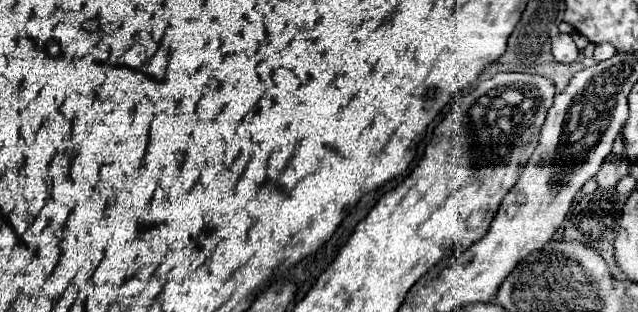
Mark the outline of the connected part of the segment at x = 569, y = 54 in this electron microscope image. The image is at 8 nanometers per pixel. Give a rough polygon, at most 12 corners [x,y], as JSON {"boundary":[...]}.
{"boundary":[[559,33],[553,39],[553,57],[559,63],[579,59],[571,35]]}

